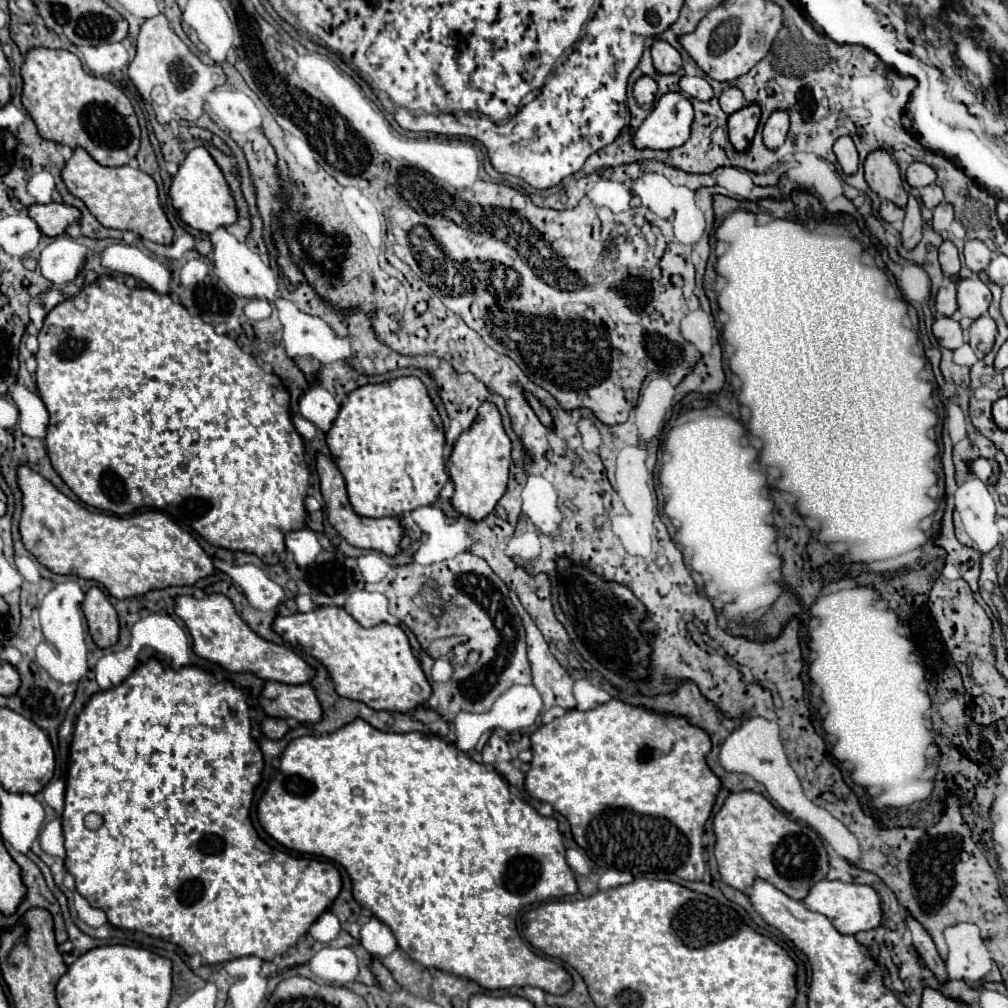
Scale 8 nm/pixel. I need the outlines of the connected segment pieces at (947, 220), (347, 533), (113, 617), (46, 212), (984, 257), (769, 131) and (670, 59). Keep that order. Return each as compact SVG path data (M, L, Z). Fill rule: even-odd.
M943 203L943 205L935 207L935 211L933 211L933 229L937 233L949 231L951 221L953 221L953 209L951 209L949 203Z
M317 453L315 457L315 465L317 465L317 475L321 481L321 493L323 499L327 503L327 519L329 523L337 529L339 535L345 537L345 541L353 547L361 547L361 549L373 549L373 551L381 551L385 555L395 555L399 551L399 541L403 537L403 527L395 517L383 517L383 519L369 519L369 517L361 517L353 511L349 499L347 499L347 491L345 491L345 481L343 475L339 473L339 469L335 467L335 463L331 461L331 457Z
M91 587L85 593L83 601L83 613L89 625L89 633L97 647L107 649L117 643L119 639L119 619L117 611L105 597L105 593L99 587Z
M47 203L47 205L31 205L29 217L39 225L41 233L49 237L57 237L65 233L65 229L79 221L79 211L65 203Z
M975 239L965 243L963 255L965 255L967 267L969 267L973 273L985 271L987 265L989 265L989 261L991 261L991 257L993 257L993 253L987 249L987 245L983 245L981 241L975 241Z
M775 111L775 113L767 119L767 123L765 123L765 127L763 127L765 147L771 149L771 151L779 149L779 147L785 143L785 139L787 139L787 131L789 131L789 117L787 117L787 113Z
M655 41L651 55L653 55L653 65L657 73L661 75L671 75L681 69L681 55L665 41Z

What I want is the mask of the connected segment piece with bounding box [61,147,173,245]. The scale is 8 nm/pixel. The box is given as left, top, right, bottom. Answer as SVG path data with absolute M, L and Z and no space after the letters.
M75 147L73 157L65 163L61 171L61 177L69 193L81 199L103 227L133 231L153 243L171 245L173 229L161 209L161 203L157 197L157 185L141 169L133 169L129 165L103 167L83 147Z

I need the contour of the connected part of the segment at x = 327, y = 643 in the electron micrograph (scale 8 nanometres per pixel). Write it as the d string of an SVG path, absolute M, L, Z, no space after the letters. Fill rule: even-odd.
M317 607L309 613L295 613L289 617L277 617L273 629L283 641L313 655L327 667L335 691L341 697L363 701L377 711L401 711L417 707L431 695L419 661L415 659L409 639L399 625L379 623L375 627L361 627L343 607Z

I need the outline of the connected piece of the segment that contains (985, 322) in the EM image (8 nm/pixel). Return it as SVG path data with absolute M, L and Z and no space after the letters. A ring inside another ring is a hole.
M987 315L975 319L973 325L969 327L969 345L979 359L983 359L993 349L995 337L997 337L995 321Z

